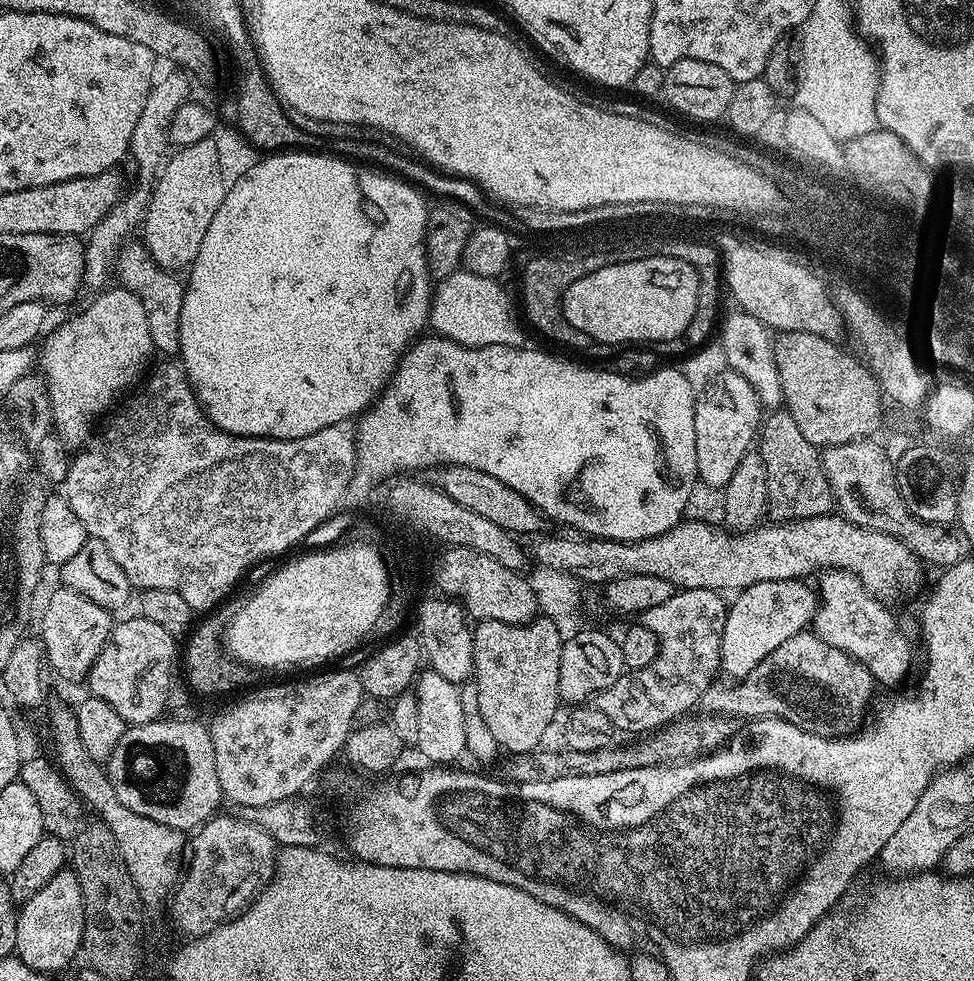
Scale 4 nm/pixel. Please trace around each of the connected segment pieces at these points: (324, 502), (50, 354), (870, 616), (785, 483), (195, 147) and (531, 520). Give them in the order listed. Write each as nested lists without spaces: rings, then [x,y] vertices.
[[[176,362],[164,363],[168,364],[162,365],[161,368],[153,367],[147,373],[143,383],[127,397],[128,405],[101,432],[99,429],[77,451],[81,452],[76,457],[71,457],[68,473],[62,485],[62,494],[70,502],[70,510],[74,510],[78,522],[82,522],[89,537],[100,540],[106,546],[110,558],[114,558],[114,562],[122,568],[122,574],[126,574],[128,583],[133,589],[174,590],[182,594],[182,598],[186,598],[186,602],[193,610],[212,608],[255,564],[260,564],[271,556],[280,556],[283,552],[290,551],[296,543],[304,542],[315,527],[341,507],[340,499],[346,496],[348,482],[356,470],[356,449],[349,433],[347,436],[343,432],[345,429],[340,426],[318,430],[306,438],[293,440],[270,440],[266,436],[235,436],[224,432],[210,423],[208,417],[204,415],[204,409],[196,399],[183,367]]]
[[[115,287],[101,291],[97,295],[101,296],[90,301],[77,316],[49,331],[40,352],[38,348],[38,372],[40,368],[43,387],[48,387],[56,432],[75,446],[83,445],[93,435],[92,423],[119,398],[120,392],[127,393],[145,375],[148,359],[154,356],[142,302],[129,288]]]
[[[830,568],[819,573],[820,590],[814,619],[814,631],[822,642],[840,648],[850,654],[866,670],[870,670],[877,685],[885,684],[892,688],[908,676],[912,668],[912,648],[904,637],[898,621],[892,617],[887,603],[879,600],[854,574],[843,572],[840,568]]]
[[[772,410],[763,417],[758,431],[758,451],[775,487],[777,484],[784,492],[790,491],[791,488],[800,491],[800,504],[804,507],[803,515],[829,515],[834,501],[832,487],[824,473],[821,453],[816,446],[806,440],[788,411]]]
[[[211,139],[194,142],[190,146],[173,151],[167,157],[162,171],[155,177],[156,185],[151,185],[148,203],[142,217],[142,232],[144,228],[142,243],[159,268],[187,269],[195,260],[202,246],[202,238],[206,238],[206,230],[210,230],[210,222],[214,222],[214,214],[218,214],[218,206],[222,206],[224,201],[226,180],[224,184],[223,178],[220,177],[220,170],[222,170],[222,164],[216,157],[215,146]]]
[[[446,464],[437,467],[431,476],[431,483],[450,498],[454,498],[458,506],[466,506],[466,510],[474,510],[474,514],[482,514],[482,518],[494,522],[494,526],[502,526],[508,532],[536,534],[543,529],[540,527],[546,524],[545,517],[541,516],[539,510],[526,497],[510,490],[510,486],[498,482],[498,478],[490,478],[490,474],[482,470],[474,470],[470,466]]]

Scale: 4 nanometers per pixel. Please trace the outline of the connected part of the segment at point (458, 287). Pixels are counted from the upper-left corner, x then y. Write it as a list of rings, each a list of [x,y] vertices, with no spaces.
[[[458,270],[443,277],[435,285],[432,308],[428,311],[430,328],[435,335],[444,336],[467,348],[482,346],[521,347],[525,343],[524,332],[508,305],[508,296],[500,289],[501,281],[491,276]]]

